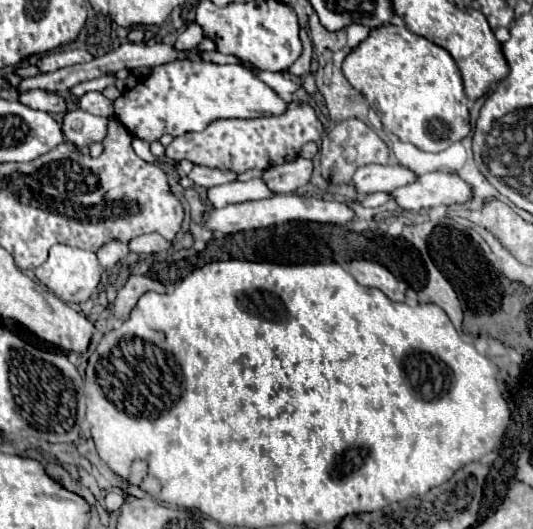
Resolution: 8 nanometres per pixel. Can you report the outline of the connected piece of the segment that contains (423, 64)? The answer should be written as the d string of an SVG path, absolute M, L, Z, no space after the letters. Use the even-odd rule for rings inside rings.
M387 25L371 31L343 61L343 75L363 93L387 131L421 151L445 151L471 131L463 79L453 57L443 47L411 33L407 27Z

